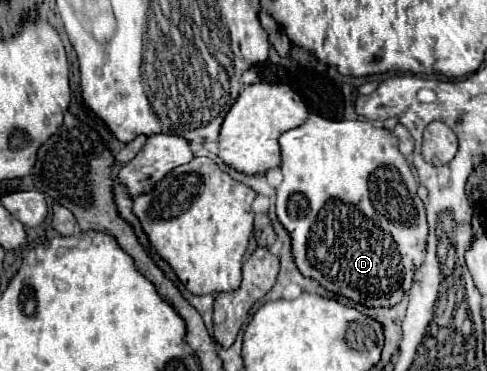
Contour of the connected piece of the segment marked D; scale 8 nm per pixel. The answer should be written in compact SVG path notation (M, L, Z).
M312 114L302 126L288 130L280 136L280 148L282 148L282 184L278 188L278 200L276 200L276 216L280 224L286 228L292 240L292 258L298 272L306 278L316 280L322 284L328 292L334 292L338 296L350 298L352 302L366 306L366 308L392 308L396 306L404 294L410 292L414 284L414 274L422 266L426 256L426 236L428 236L428 222L426 222L426 210L422 200L416 196L416 180L414 174L404 160L404 156L398 150L398 140L392 136L392 132L384 128L374 128L370 122L362 120L326 120L322 116Z

